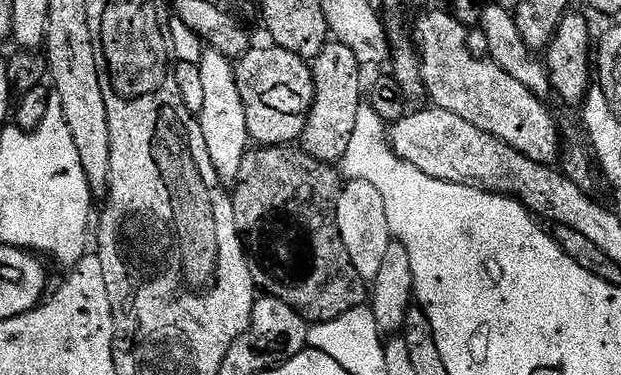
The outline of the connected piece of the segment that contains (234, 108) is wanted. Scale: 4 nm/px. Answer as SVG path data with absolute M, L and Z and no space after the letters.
M204 49L203 59L197 65L201 72L205 108L197 115L201 124L201 136L205 136L205 148L209 152L209 160L213 160L213 168L217 168L217 176L224 187L234 187L241 172L241 160L247 155L249 139L245 124L245 104L241 104L241 92L237 92L235 68L232 59L221 56L221 52Z

